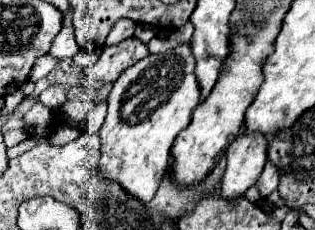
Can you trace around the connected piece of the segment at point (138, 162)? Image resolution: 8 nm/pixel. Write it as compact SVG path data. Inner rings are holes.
M179 44L163 54L149 54L127 68L115 82L107 98L107 116L99 130L101 160L105 178L117 180L131 196L149 202L169 168L169 150L175 136L191 120L191 110L201 100L201 86L195 76L195 56L191 44Z

